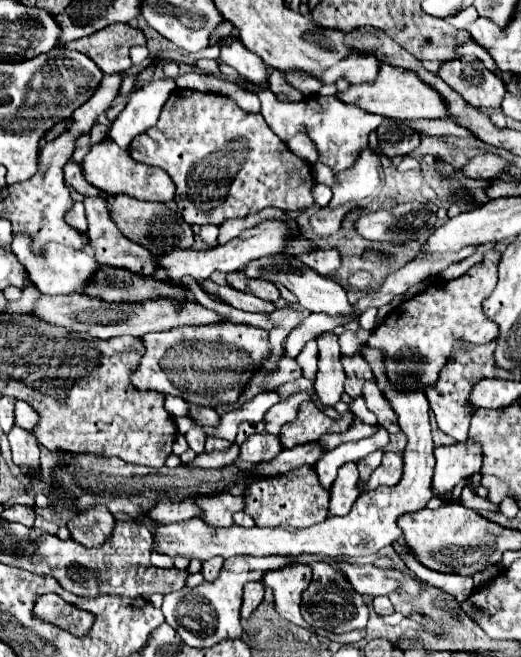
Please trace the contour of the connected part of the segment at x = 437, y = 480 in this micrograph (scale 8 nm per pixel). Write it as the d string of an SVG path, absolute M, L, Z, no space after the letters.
M472 438L454 442L450 446L438 446L434 450L436 468L432 488L434 494L452 492L464 478L478 474L482 466L482 448Z

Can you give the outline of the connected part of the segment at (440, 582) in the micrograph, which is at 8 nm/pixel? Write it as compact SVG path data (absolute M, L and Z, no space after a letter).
M392 542L394 550L398 552L398 556L402 558L402 562L408 566L408 570L412 574L416 574L420 580L424 580L426 584L438 588L438 590L444 590L448 594L452 594L458 602L466 600L472 590L474 590L474 582L470 576L458 576L458 574L440 574L440 572L432 572L428 568L424 568L416 558L414 554L410 552L410 548L404 544L404 542Z

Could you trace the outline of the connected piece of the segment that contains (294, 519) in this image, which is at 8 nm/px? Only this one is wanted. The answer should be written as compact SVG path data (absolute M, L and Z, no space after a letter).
M300 466L286 474L274 478L262 478L248 486L244 500L246 500L246 514L254 518L256 526L260 528L276 528L276 526L294 526L294 528L308 528L312 524L324 522L328 518L328 498L330 494L322 490L318 484L318 476L312 466Z

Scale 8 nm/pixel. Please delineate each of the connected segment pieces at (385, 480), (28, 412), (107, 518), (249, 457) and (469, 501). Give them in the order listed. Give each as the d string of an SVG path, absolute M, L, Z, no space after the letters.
M386 452L382 464L372 472L366 486L360 486L362 492L374 490L378 486L396 486L402 476L402 456L394 452Z
M22 400L15 402L14 414L14 423L28 431L32 431L40 419L37 412L28 403Z
M96 504L90 506L88 510L74 514L66 526L70 530L72 540L88 548L96 548L104 544L104 540L108 540L108 534L112 532L112 524L114 524L114 516L110 514L110 510L102 504Z
M262 432L262 434L252 434L246 438L246 442L240 446L240 462L250 462L250 464L260 464L260 462L270 462L272 458L278 456L282 450L282 444L278 436Z
M468 488L462 490L462 504L468 506L468 508L474 508L474 510L490 510L490 512L496 512L500 514L500 506L498 504L492 504L488 498L480 498L478 494L472 494L468 492Z

